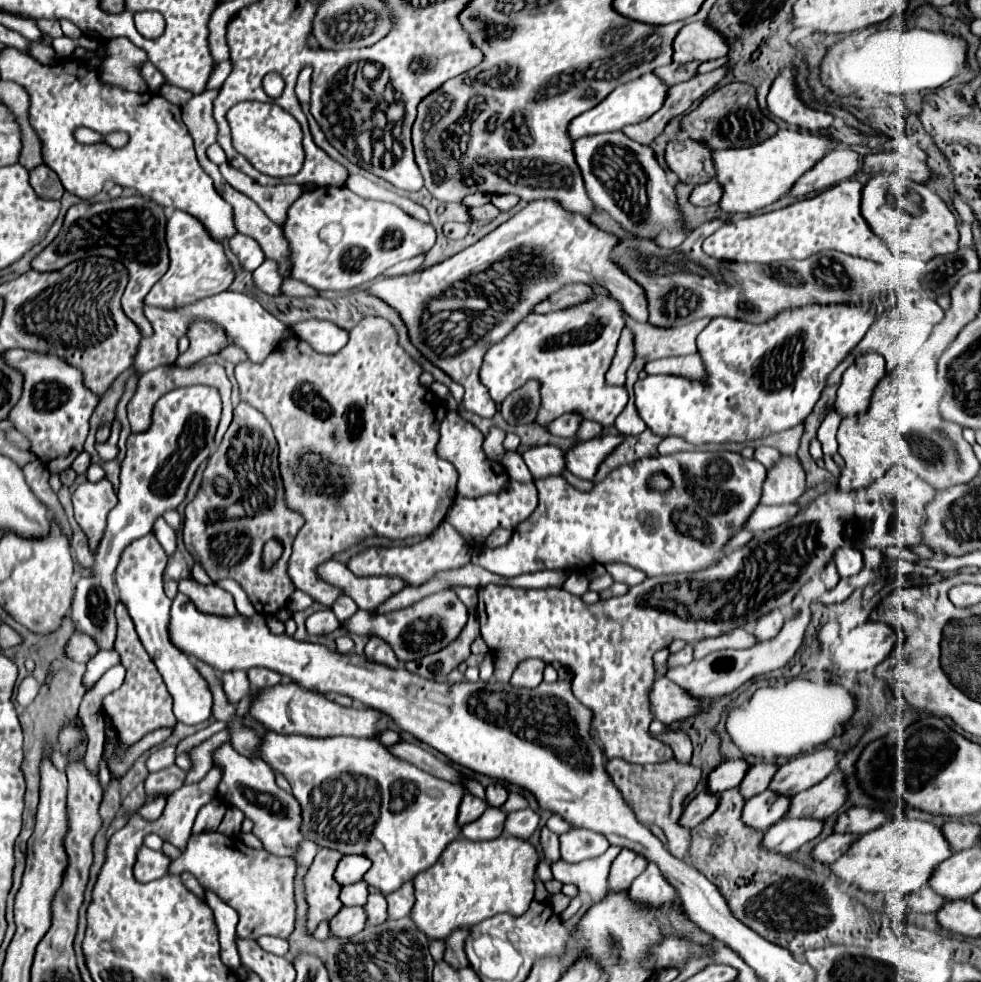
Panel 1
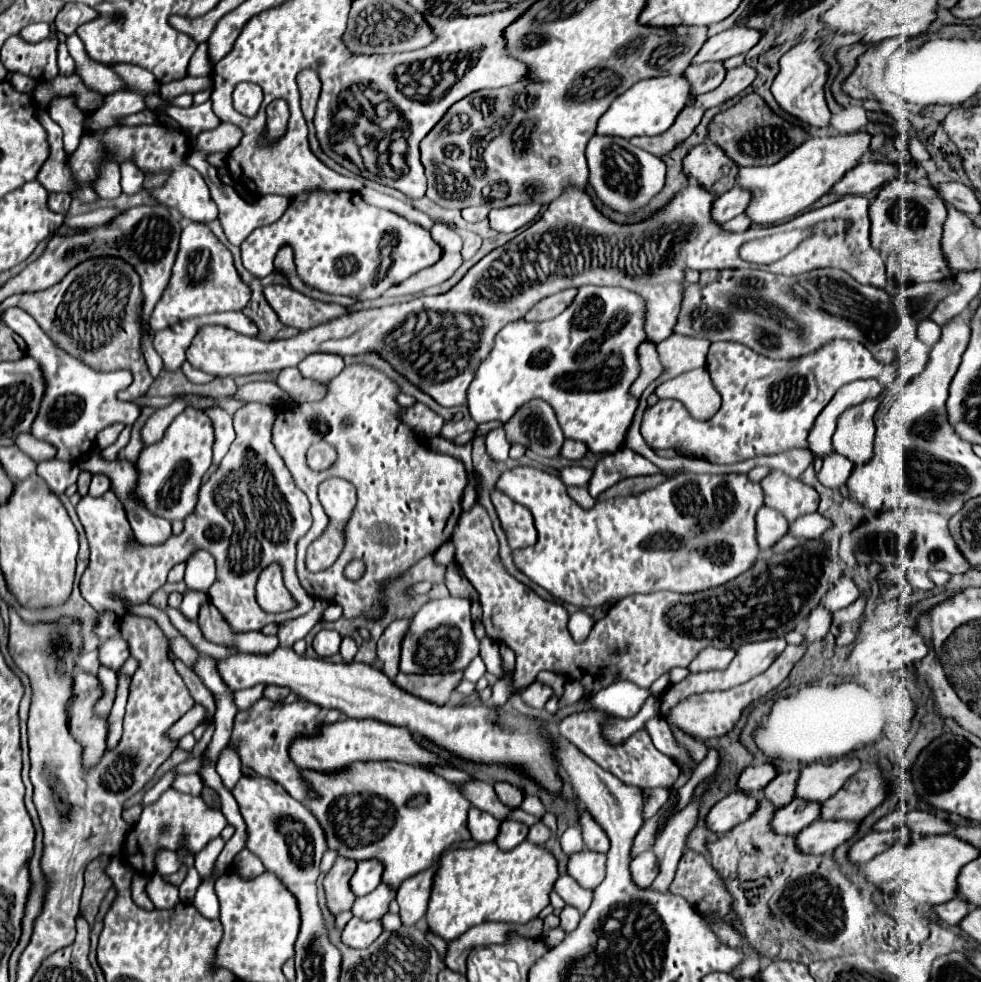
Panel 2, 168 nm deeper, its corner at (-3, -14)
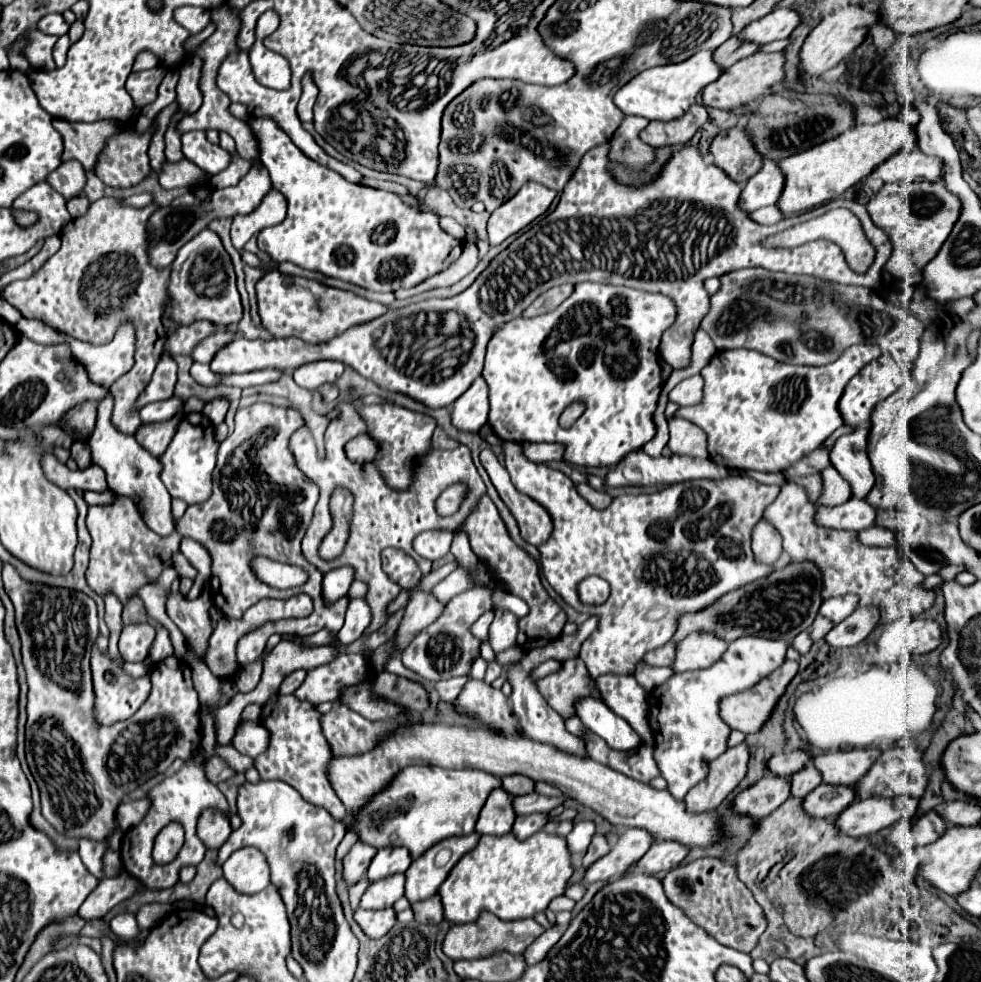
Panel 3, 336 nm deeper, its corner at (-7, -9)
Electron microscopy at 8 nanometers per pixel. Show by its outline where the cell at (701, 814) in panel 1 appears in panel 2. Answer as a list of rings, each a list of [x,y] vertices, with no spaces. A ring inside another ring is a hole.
[[[741,792],[729,794],[709,810],[709,814],[705,816],[705,824],[711,832],[723,834],[741,820],[747,820],[749,812],[753,812],[755,806],[757,798],[751,794],[741,794]]]

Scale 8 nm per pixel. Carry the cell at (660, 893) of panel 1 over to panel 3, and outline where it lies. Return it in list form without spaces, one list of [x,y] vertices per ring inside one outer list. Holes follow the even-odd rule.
[[[739,743],[727,749],[719,759],[715,759],[709,767],[707,779],[697,783],[685,795],[685,805],[689,807],[689,811],[709,811],[709,807],[719,807],[721,801],[745,777],[747,761],[749,761],[747,743]]]

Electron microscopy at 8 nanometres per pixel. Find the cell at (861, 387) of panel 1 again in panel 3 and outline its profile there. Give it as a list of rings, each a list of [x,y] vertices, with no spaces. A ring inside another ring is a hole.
[[[857,429],[835,441],[831,463],[835,471],[849,483],[855,499],[865,499],[875,485],[875,475],[867,457],[867,429]]]

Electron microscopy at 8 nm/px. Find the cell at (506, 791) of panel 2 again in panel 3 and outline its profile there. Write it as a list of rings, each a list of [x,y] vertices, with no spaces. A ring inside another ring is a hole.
[[[507,775],[501,781],[503,781],[503,789],[509,791],[511,795],[525,795],[535,789],[535,781],[531,781],[525,775]]]

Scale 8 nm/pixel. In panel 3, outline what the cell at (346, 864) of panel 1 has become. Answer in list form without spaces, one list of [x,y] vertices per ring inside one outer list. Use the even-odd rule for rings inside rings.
[[[381,847],[369,865],[367,877],[369,881],[377,881],[395,873],[405,873],[411,863],[413,859],[409,849],[405,851],[405,847]]]

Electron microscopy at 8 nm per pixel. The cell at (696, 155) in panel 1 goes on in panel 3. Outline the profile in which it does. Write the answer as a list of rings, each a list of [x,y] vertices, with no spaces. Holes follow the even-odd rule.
[[[739,127],[719,133],[711,143],[711,155],[715,157],[715,165],[737,183],[745,183],[763,165],[763,157],[755,149],[751,135]]]

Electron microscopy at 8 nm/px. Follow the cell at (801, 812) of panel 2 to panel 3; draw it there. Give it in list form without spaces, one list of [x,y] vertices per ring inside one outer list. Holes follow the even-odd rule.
[[[821,783],[813,793],[805,797],[805,811],[813,817],[835,817],[845,807],[849,807],[857,799],[855,787],[833,787]]]

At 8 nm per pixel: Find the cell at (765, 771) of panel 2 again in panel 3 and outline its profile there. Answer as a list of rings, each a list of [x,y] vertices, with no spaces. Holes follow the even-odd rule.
[[[785,751],[779,755],[773,755],[771,761],[767,763],[767,767],[775,773],[775,775],[785,775],[791,777],[795,771],[801,771],[807,763],[809,763],[811,755],[807,751]]]

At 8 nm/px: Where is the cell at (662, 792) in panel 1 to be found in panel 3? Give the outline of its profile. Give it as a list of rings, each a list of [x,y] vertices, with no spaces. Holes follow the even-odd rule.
[[[703,857],[689,865],[679,865],[671,869],[661,883],[667,899],[675,907],[681,907],[681,911],[697,927],[705,929],[719,943],[725,943],[725,947],[751,953],[767,929],[763,909],[755,903],[753,893],[745,887],[745,883],[739,881],[735,867],[715,857]]]

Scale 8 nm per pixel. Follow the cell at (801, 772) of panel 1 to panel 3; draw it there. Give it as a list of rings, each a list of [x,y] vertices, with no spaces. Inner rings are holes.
[[[879,749],[829,751],[815,757],[815,767],[821,771],[823,781],[829,785],[853,785],[871,769],[879,755]]]

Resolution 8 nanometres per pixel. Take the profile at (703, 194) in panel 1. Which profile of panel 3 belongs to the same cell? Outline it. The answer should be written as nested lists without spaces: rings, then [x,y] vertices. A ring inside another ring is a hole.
[[[765,159],[761,171],[753,175],[741,195],[741,207],[745,211],[755,211],[767,205],[775,205],[781,197],[785,185],[785,175],[779,169],[777,161]]]

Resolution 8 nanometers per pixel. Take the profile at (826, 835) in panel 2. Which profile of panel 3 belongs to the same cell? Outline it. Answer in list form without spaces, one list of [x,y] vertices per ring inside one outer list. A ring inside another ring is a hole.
[[[907,795],[899,797],[871,797],[849,805],[839,817],[837,827],[851,837],[867,837],[901,819],[911,819],[919,801]]]

